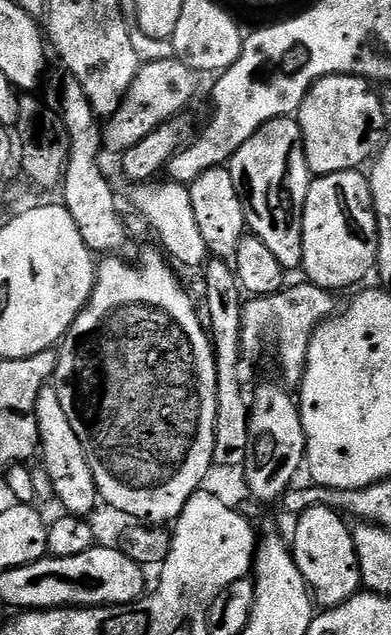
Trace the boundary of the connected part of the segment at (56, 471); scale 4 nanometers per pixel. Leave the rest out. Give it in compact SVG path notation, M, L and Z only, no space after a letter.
M52 387L41 389L36 401L36 423L40 431L40 462L46 468L46 477L58 496L58 501L63 505L67 514L89 518L90 512L100 505L96 479L92 475L92 467L88 463L88 455L76 435L72 431L72 423L68 423L68 415L64 407L60 407L60 395Z

